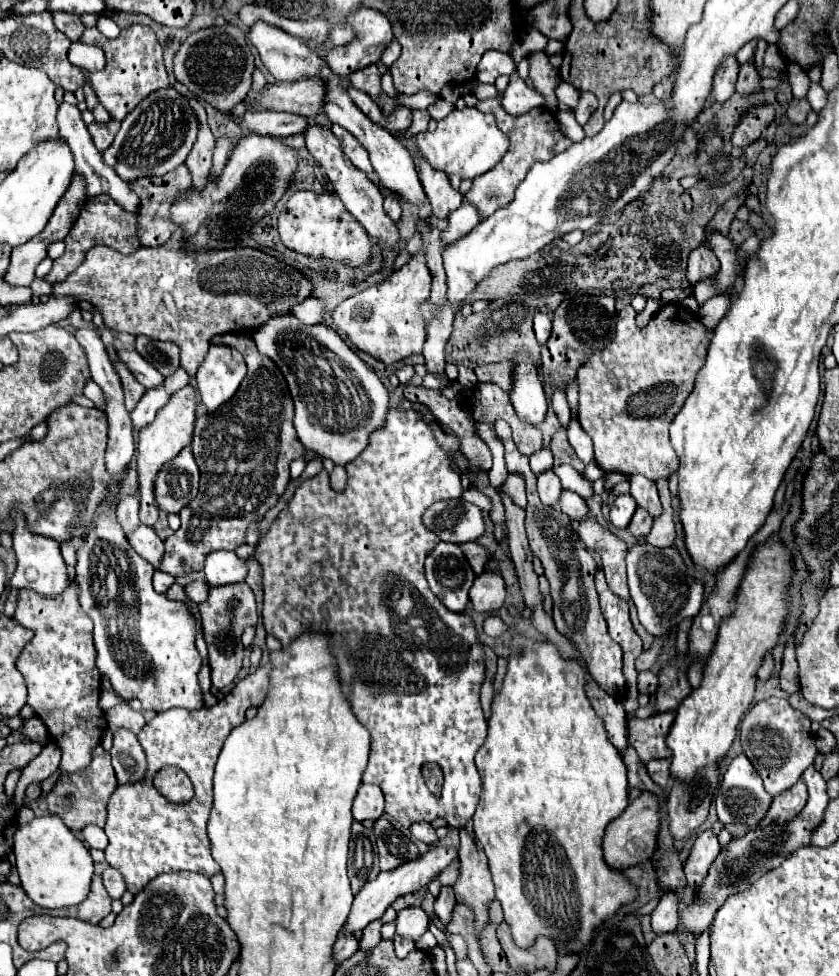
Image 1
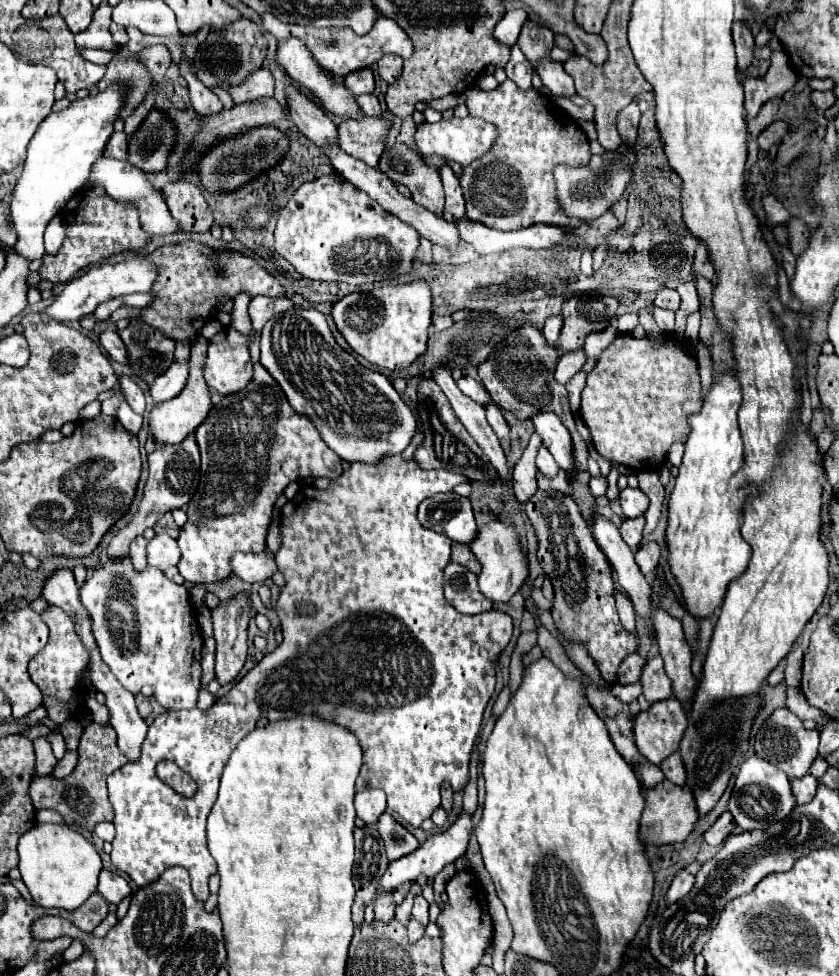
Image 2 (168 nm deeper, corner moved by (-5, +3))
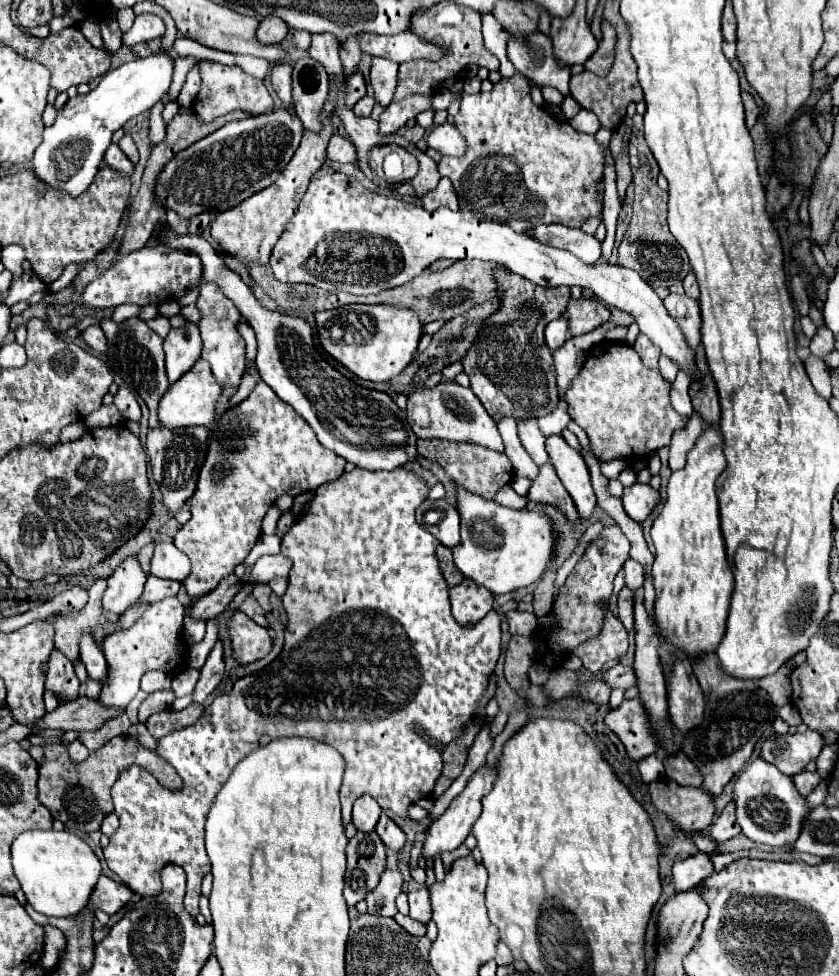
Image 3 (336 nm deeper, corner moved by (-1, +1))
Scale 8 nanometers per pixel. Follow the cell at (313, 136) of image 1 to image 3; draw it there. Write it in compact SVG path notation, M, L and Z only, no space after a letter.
M275 63L273 71L271 71L271 83L277 91L277 95L281 97L281 101L285 103L285 107L293 105L291 99L291 65L289 63Z

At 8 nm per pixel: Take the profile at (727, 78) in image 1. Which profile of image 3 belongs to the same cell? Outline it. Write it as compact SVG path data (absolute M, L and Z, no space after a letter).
M727 1L725 9L723 9L723 37L725 37L725 41L735 43L735 15L733 15L731 1Z

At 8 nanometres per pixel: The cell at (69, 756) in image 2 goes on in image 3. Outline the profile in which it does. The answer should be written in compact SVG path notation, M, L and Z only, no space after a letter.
M73 741L73 743L69 743L69 755L73 761L83 761L89 755L89 751L81 741Z

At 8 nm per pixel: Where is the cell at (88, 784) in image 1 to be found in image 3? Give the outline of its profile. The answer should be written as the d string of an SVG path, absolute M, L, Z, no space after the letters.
M115 737L111 739L107 745L103 745L101 749L93 751L85 761L75 763L69 757L69 751L65 745L45 745L45 757L43 761L37 763L39 769L39 789L43 787L45 793L45 807L51 811L53 819L63 821L65 829L77 829L77 831L85 831L85 833L93 833L99 831L101 821L105 819L105 815L109 815L113 811L113 801L111 801L111 787L117 781L119 773L131 765L139 765L143 769L147 769L149 773L153 773L153 777L165 785L167 789L177 791L181 787L181 777L177 775L177 771L161 757L155 755L155 751L149 751L147 747L143 747L141 743L135 743L137 739L133 737Z

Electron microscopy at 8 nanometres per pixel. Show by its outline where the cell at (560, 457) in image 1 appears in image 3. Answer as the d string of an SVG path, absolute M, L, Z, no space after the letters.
M497 271L495 281L501 291L499 311L481 323L477 339L463 355L461 363L471 377L473 393L495 421L501 417L539 419L551 413L559 401L553 357L545 345L543 329L549 321L563 315L569 303L569 291L565 287L535 287L527 279L509 271Z

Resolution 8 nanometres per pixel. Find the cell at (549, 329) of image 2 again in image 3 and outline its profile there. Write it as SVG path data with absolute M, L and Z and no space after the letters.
M559 317L557 321L551 321L545 327L545 343L551 351L559 349L567 341L567 333L569 333L567 329L569 329L569 321L565 317Z

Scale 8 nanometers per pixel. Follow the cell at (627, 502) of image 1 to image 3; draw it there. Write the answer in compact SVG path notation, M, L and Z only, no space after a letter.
M635 483L631 487L625 487L623 493L623 507L627 511L627 515L637 521L643 523L645 517L655 509L655 505L661 501L659 491L655 491L651 485L645 483Z

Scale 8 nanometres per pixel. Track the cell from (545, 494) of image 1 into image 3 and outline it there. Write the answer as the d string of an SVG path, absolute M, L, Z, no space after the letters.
M517 419L517 433L519 441L525 447L525 451L531 455L531 459L537 465L543 465L549 461L547 451L545 451L545 435L539 429L537 419Z

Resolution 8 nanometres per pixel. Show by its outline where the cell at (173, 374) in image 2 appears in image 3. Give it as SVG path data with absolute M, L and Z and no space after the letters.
M185 323L179 329L171 329L163 339L165 361L167 361L167 377L169 383L175 383L181 375L185 375L201 355L201 335L195 323Z

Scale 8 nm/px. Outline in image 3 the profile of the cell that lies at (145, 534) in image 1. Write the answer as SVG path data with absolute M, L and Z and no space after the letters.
M173 541L155 543L155 555L151 561L151 575L183 583L189 577L189 571L191 571L189 559L173 545Z

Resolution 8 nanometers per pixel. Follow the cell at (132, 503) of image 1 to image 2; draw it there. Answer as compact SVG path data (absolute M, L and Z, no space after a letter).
M143 535L135 537L131 541L131 549L129 549L129 555L131 555L131 561L133 561L133 567L137 571L145 569L147 567L147 561L145 561L145 545L147 545L147 539Z

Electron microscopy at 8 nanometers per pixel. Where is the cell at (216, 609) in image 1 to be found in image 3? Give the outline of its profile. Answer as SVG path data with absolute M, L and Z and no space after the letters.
M217 643L213 647L213 651L209 653L207 657L207 663L203 665L201 669L201 677L195 685L195 691L193 691L193 703L203 703L207 699L207 695L221 683L225 675L225 665L223 665L223 645Z

